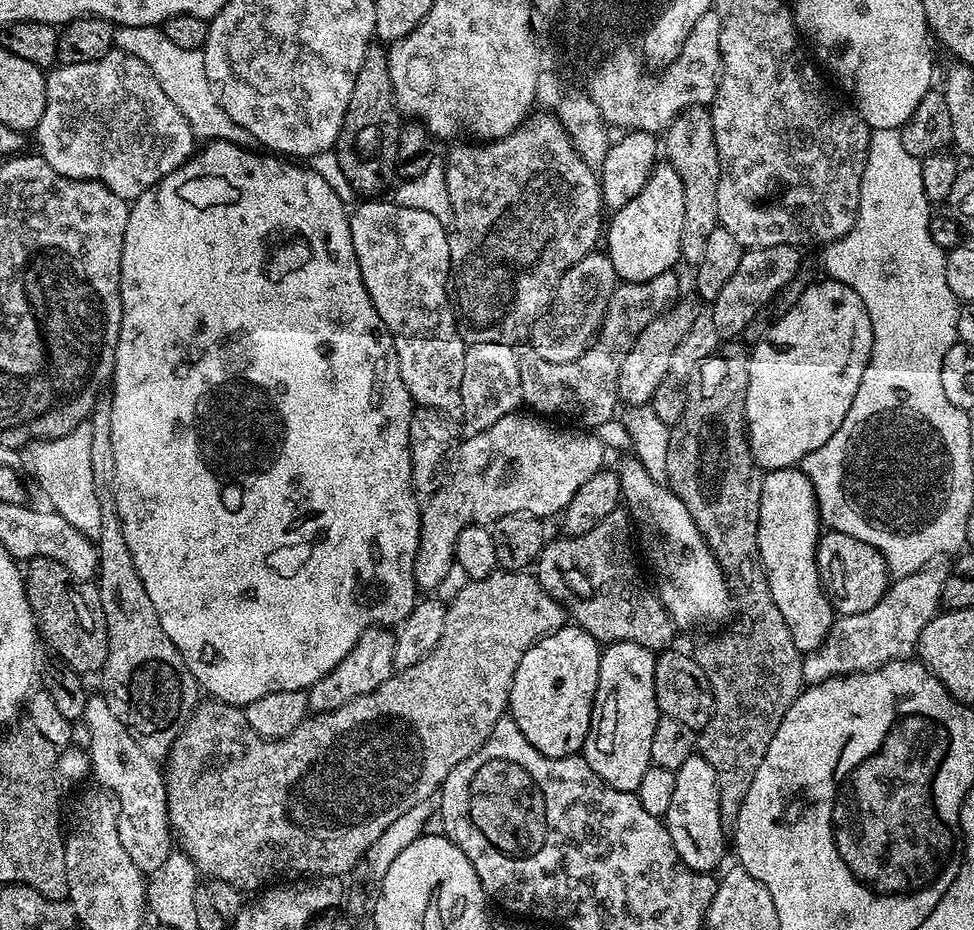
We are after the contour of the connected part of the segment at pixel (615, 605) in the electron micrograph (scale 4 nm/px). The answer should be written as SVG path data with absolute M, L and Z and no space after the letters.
M624 510L611 512L594 530L581 536L565 535L564 540L549 539L534 565L537 582L566 609L577 625L585 628L596 640L613 644L614 642L638 642L653 650L664 650L669 647L672 635L678 632L672 623L670 614L662 606L659 596L651 587L644 585L640 572L636 569L634 548L634 525Z

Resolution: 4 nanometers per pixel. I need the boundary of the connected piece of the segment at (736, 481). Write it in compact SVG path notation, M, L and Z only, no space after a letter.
M740 342L721 343L696 369L696 385L691 385L686 414L682 414L677 424L671 425L670 447L666 449L667 487L671 488L675 496L682 498L682 506L690 510L694 526L698 526L706 546L720 563L734 597L735 611L738 613L735 617L736 625L729 632L724 632L721 636L712 636L705 644L700 644L694 649L698 666L702 666L710 682L710 690L714 694L712 721L705 728L699 729L696 746L698 754L706 758L710 766L714 766L718 782L720 820L728 830L736 824L738 810L742 810L742 802L746 802L746 790L750 790L750 782L754 782L754 774L758 774L758 766L762 766L762 758L766 758L766 746L770 746L770 738L774 738L786 710L790 710L805 685L802 674L804 656L798 646L794 646L790 626L786 626L786 618L782 618L782 610L778 610L770 594L768 575L765 574L764 563L760 560L758 518L762 469L752 458L746 418L750 352L743 343L736 343Z

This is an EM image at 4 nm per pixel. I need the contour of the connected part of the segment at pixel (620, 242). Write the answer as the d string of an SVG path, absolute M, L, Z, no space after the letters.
M657 163L641 192L611 216L612 221L606 224L606 251L621 281L644 282L677 267L682 222L686 222L686 194L682 194L682 178L678 178L678 170L672 164Z

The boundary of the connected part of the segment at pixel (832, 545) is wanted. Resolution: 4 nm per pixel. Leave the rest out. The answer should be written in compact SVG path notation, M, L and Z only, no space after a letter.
M825 531L816 548L816 565L820 571L820 584L837 617L862 614L862 610L878 606L878 602L888 591L890 573L886 558L874 546L850 534Z

